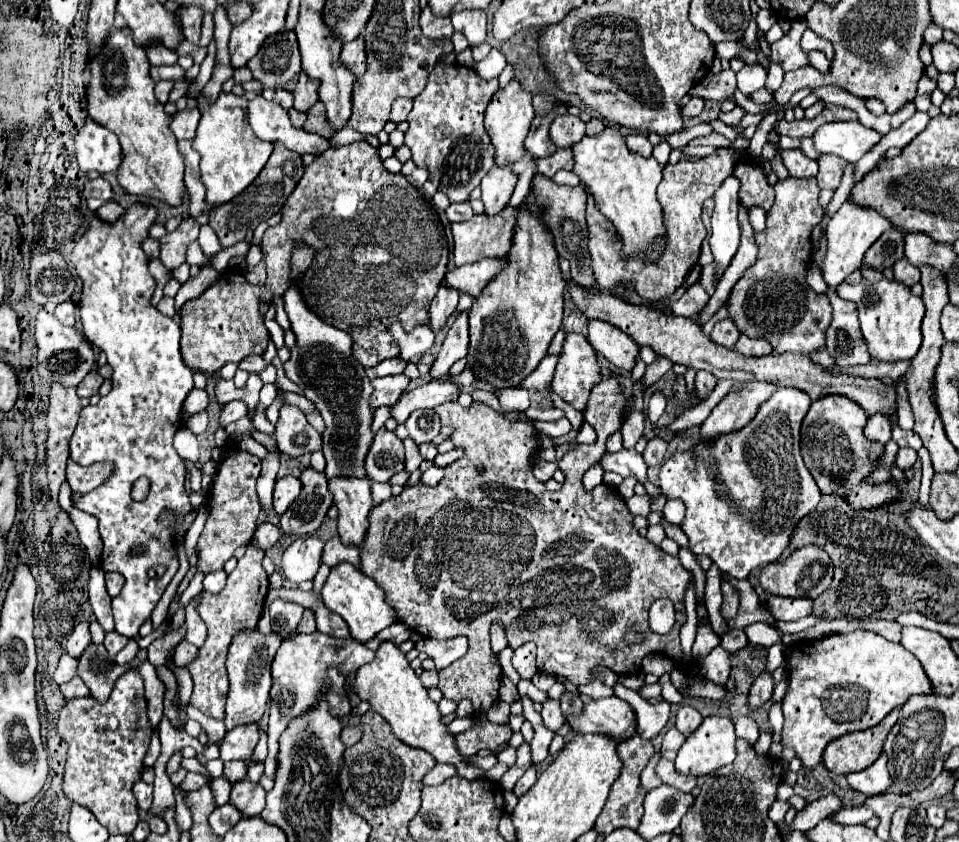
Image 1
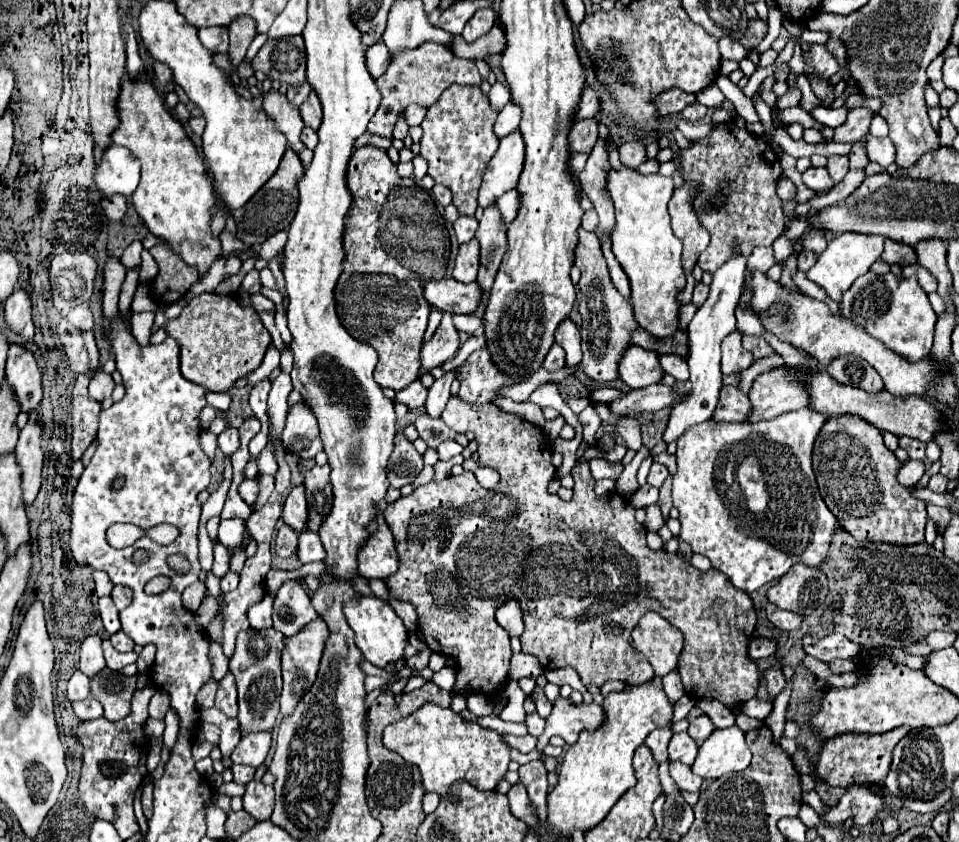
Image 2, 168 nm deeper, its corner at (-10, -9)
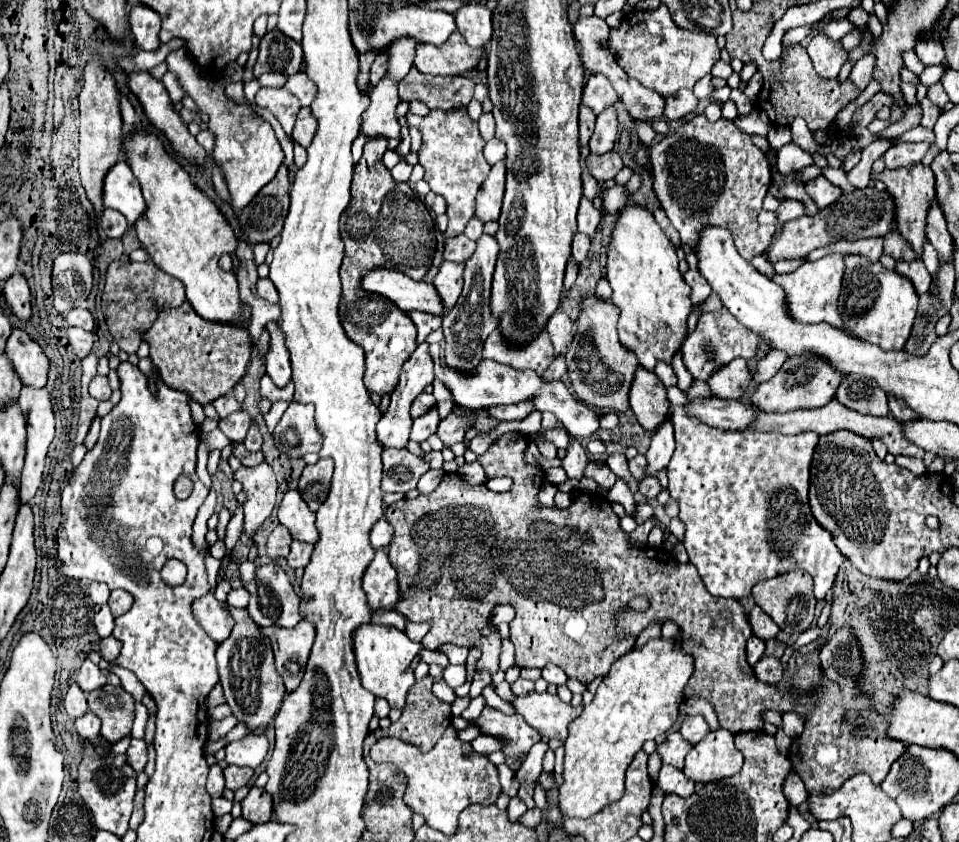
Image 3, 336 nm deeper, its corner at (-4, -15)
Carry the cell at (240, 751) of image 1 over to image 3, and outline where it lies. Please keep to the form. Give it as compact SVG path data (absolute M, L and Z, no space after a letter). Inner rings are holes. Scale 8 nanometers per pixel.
M248 735L244 739L232 741L226 745L226 761L230 765L246 765L256 769L268 753L266 735Z

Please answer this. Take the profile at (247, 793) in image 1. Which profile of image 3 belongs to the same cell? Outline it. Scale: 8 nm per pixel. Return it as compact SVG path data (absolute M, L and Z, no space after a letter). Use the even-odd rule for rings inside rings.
M252 787L242 801L242 817L252 823L266 823L272 815L272 795L264 789Z

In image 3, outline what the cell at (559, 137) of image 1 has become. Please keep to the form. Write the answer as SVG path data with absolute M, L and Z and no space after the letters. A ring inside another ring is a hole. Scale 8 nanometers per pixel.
M582 103L580 105L580 145L588 145L594 133L594 121L596 121L596 115L590 111L590 107Z

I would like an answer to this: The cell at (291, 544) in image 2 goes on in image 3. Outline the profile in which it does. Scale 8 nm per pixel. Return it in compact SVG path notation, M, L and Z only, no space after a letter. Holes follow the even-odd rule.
M278 525L278 527L270 533L270 537L268 537L266 553L268 553L272 559L286 557L288 551L290 551L290 543L292 543L290 531L288 531L284 525Z

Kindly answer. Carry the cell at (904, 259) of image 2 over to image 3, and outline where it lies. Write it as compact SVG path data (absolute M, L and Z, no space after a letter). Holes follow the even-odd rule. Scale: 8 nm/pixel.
M898 229L890 231L890 235L884 237L884 253L892 255L896 261L904 259L904 261L912 261L916 255L914 255L914 249L910 247L910 243L906 243L902 239L902 235L898 235Z

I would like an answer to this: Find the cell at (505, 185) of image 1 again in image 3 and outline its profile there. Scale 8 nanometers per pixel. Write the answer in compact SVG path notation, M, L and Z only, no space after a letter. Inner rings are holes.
M482 235L478 239L476 253L466 261L462 295L458 303L450 309L450 313L444 315L444 321L442 321L442 331L446 341L444 363L458 371L474 371L474 367L480 367L484 359L482 343L498 327L498 317L494 317L490 311L490 289L492 289L492 273L494 273L496 257L498 257L496 239L490 235Z

